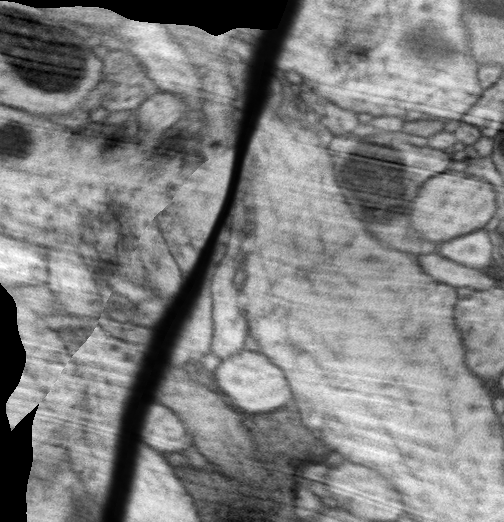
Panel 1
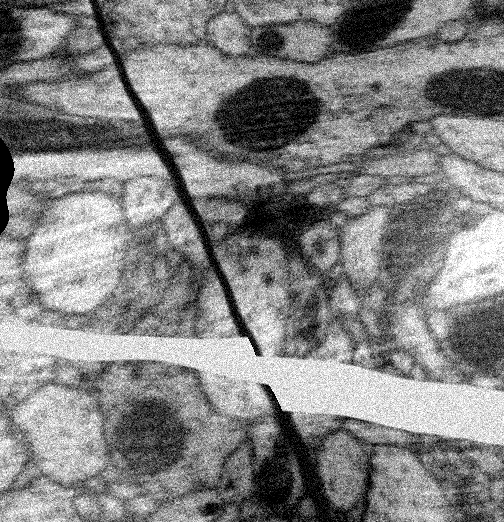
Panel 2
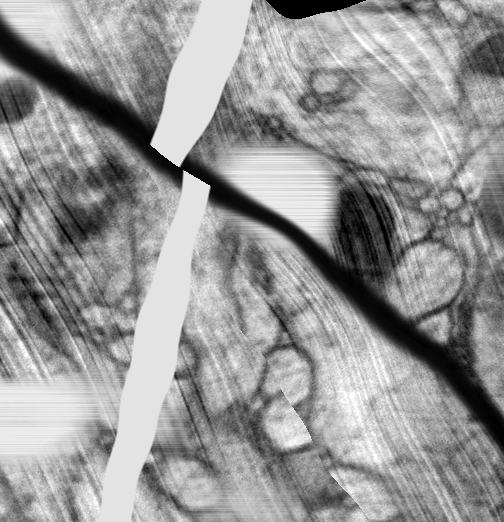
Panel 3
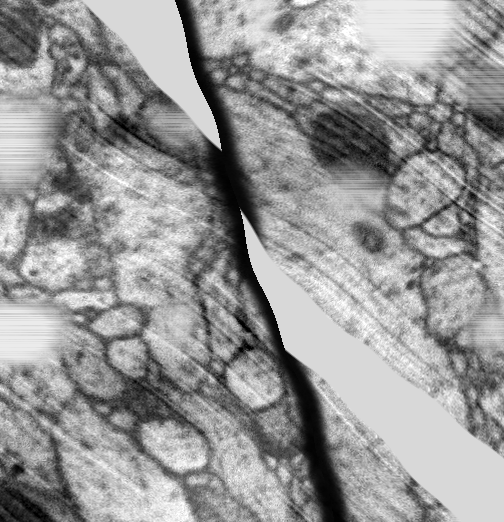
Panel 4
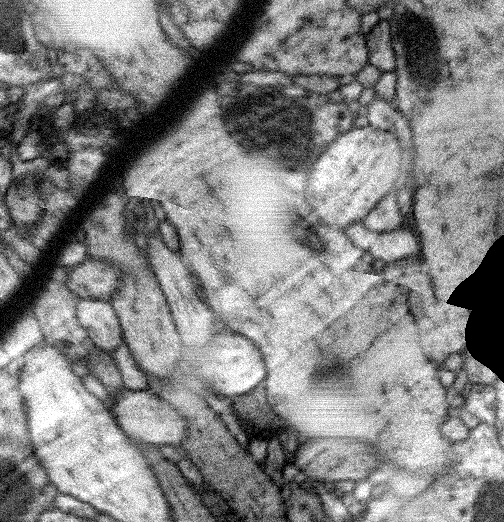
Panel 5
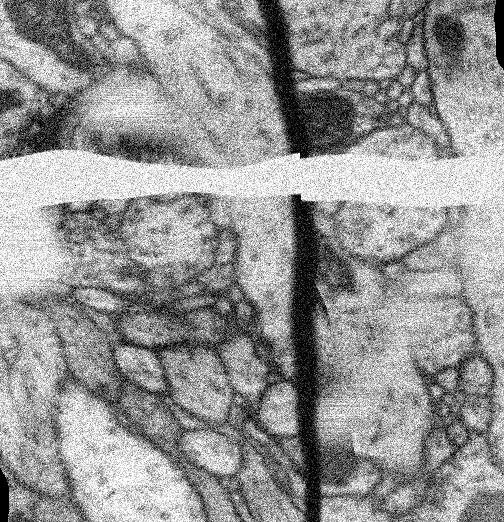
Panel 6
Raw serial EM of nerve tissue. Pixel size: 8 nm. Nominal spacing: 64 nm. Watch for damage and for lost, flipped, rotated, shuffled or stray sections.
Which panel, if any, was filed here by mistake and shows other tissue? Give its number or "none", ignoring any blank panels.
2

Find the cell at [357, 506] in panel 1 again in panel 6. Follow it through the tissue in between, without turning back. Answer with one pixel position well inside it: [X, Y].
[346, 516]

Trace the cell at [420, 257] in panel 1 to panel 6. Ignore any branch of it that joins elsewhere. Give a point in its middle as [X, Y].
[444, 282]

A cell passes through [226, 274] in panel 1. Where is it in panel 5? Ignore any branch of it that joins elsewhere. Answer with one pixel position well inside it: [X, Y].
[192, 318]

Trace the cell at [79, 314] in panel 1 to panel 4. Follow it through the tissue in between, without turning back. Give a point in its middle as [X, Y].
[9, 220]

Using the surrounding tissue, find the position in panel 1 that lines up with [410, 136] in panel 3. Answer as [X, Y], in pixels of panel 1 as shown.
[422, 79]

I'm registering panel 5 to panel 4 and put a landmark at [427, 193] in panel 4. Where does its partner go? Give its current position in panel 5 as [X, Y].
[363, 179]

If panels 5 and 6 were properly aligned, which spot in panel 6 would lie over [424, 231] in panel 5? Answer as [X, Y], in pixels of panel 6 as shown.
[467, 275]

